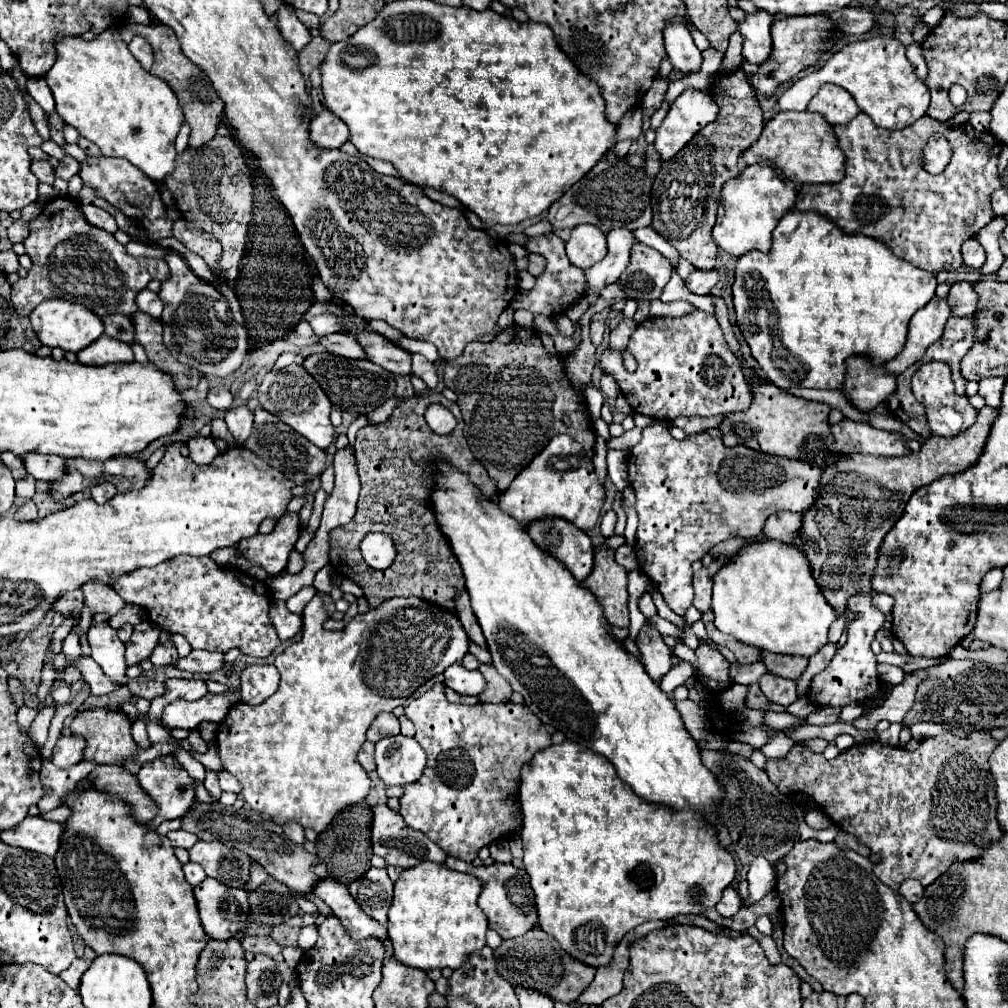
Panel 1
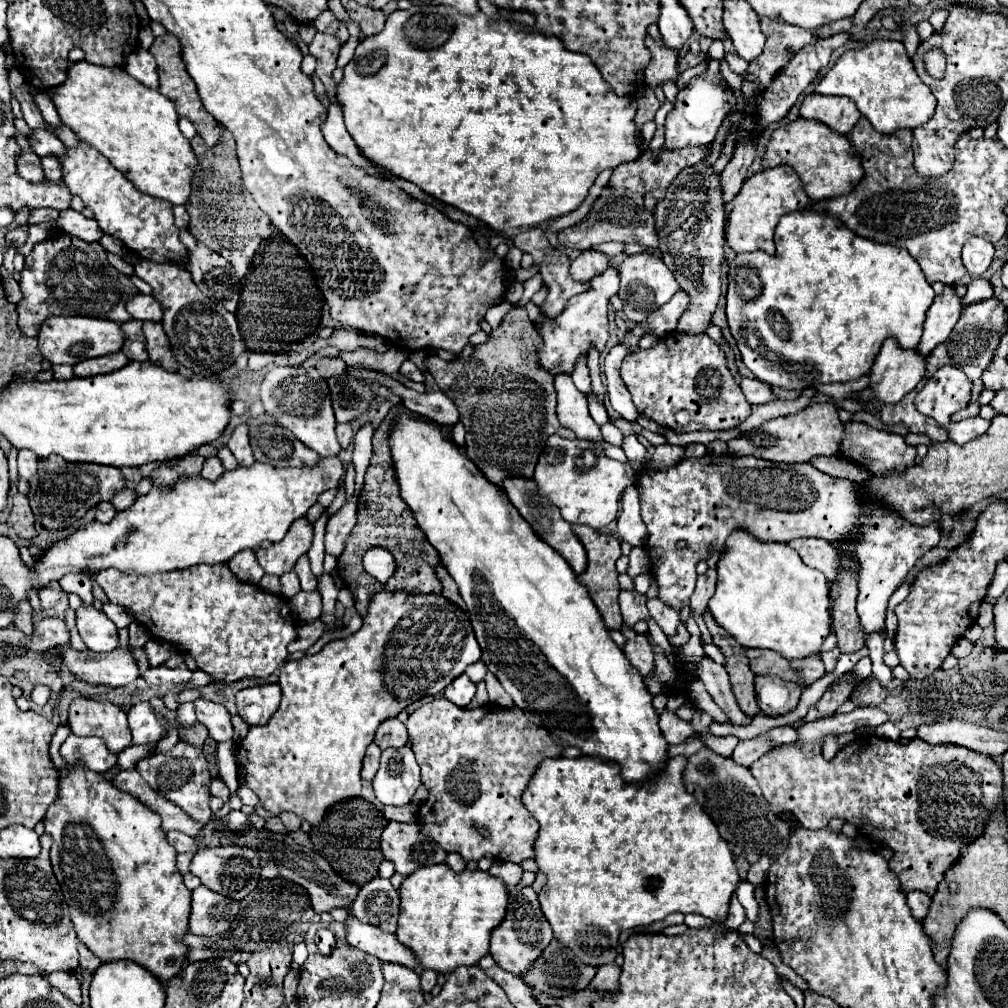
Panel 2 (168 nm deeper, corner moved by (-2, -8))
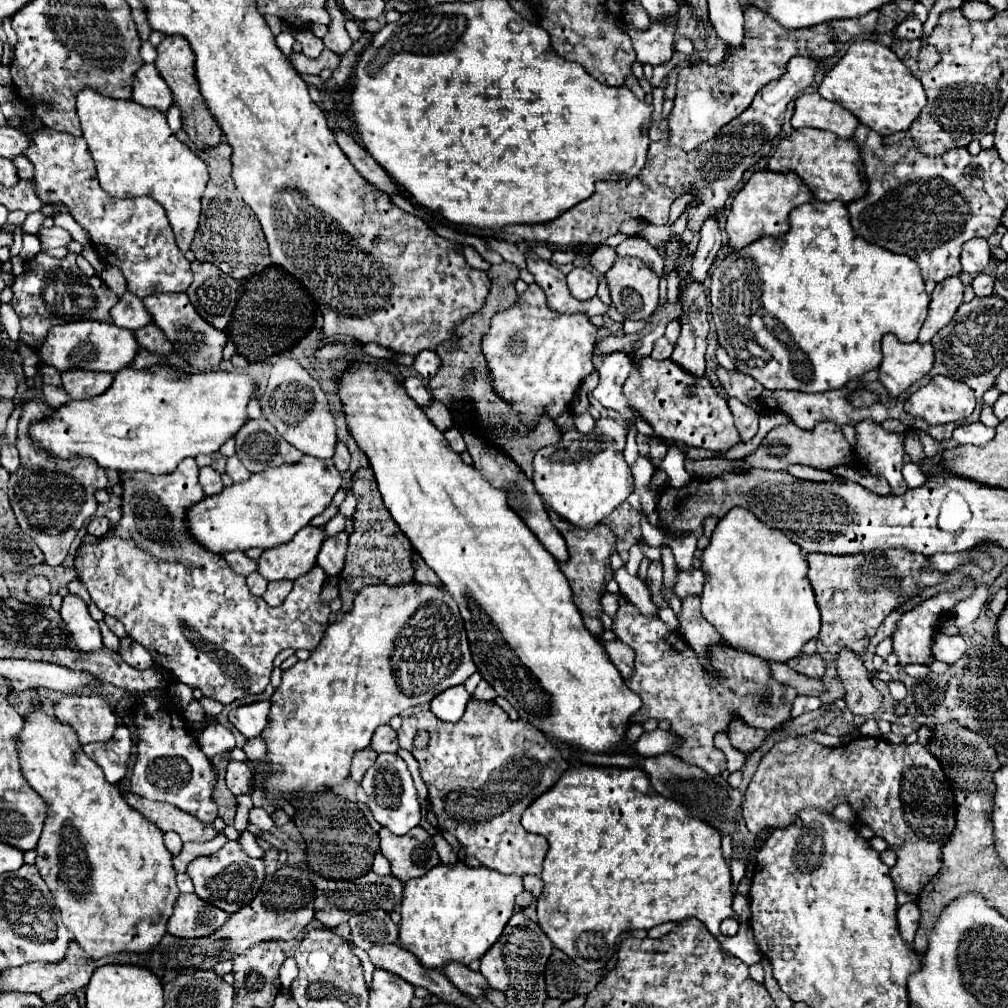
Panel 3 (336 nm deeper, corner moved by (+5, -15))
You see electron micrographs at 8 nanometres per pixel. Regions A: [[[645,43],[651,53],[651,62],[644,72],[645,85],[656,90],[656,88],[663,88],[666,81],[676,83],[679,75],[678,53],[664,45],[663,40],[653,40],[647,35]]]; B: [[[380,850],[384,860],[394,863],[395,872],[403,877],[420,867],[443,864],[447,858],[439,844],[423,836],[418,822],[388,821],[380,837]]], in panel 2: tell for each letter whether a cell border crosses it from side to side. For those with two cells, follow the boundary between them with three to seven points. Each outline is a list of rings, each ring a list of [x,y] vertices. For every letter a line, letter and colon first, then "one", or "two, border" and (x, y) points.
A: one
B: one

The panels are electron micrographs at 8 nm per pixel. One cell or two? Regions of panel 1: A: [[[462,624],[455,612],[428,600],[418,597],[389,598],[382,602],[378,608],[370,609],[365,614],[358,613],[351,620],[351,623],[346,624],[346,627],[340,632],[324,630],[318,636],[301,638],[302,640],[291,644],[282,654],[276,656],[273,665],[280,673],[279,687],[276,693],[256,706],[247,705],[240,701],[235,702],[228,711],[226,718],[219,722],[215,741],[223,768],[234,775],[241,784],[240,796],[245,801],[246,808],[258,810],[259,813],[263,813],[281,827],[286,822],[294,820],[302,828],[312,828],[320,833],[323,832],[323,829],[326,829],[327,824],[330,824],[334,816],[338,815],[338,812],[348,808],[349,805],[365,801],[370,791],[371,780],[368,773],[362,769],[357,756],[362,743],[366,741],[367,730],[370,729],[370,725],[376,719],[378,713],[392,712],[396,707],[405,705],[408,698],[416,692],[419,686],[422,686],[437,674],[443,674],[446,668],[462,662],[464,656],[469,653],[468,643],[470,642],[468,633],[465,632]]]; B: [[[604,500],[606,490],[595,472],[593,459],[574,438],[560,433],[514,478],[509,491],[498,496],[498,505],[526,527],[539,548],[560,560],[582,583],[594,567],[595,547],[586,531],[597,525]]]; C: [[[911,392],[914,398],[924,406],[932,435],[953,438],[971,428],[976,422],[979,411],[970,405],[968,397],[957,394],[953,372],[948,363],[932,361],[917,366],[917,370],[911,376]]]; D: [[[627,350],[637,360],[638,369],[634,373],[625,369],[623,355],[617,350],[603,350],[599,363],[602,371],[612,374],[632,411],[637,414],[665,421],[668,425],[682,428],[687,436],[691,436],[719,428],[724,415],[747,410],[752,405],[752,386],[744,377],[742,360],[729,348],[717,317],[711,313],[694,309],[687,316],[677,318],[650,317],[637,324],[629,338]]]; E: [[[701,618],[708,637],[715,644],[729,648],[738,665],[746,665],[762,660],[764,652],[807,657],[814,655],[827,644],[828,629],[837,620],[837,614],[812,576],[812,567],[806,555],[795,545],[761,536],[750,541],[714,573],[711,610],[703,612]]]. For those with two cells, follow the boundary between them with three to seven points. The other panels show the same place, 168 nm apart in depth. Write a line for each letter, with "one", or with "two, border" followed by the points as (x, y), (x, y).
A: one
B: two, border (526, 527), (534, 519), (549, 515), (563, 517), (585, 532)
C: one
D: two, border (723, 416), (720, 414), (679, 416), (670, 424)
E: two, border (711, 610), (715, 627), (723, 633), (733, 635), (743, 643), (756, 645), (763, 652)

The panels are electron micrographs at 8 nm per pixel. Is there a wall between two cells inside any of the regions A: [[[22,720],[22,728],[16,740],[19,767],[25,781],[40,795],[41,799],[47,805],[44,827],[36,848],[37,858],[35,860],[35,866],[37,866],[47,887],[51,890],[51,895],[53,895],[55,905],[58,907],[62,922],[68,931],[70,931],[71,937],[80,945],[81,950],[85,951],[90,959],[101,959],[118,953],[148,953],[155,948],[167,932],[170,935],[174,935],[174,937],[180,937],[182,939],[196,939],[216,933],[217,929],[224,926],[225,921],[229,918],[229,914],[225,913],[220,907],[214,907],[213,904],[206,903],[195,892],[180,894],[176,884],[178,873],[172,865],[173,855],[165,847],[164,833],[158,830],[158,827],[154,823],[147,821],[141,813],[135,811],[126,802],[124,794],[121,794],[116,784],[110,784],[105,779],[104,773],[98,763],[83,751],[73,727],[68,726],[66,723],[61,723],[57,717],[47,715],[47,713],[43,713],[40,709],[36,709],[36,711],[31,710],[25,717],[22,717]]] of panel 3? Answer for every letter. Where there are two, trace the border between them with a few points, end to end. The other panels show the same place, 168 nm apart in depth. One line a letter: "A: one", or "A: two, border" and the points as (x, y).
A: two, border (180, 894), (174, 902), (172, 913), (166, 923), (168, 931)

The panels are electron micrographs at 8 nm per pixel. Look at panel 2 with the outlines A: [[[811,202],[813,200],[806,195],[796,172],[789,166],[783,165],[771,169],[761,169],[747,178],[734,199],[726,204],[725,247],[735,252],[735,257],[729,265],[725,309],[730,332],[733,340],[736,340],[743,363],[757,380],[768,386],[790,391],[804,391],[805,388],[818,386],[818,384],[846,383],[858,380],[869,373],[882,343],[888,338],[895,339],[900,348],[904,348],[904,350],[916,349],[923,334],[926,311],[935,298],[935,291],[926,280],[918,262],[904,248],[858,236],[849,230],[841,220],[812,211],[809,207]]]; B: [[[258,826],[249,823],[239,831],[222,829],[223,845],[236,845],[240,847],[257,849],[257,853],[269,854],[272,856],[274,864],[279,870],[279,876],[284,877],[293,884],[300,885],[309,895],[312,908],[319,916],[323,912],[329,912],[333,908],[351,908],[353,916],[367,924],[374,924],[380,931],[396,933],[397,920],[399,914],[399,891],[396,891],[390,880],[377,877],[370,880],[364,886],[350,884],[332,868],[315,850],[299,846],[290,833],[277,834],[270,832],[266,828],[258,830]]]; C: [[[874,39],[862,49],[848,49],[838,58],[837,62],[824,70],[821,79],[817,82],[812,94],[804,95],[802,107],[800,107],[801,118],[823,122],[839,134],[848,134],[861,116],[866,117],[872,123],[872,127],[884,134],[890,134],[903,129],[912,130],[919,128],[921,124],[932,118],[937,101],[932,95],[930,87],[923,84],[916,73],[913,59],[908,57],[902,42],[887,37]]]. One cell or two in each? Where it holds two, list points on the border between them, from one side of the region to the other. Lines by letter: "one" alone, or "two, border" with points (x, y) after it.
A: two, border (808, 207), (790, 211), (778, 221), (771, 254), (756, 250), (735, 255)
B: two, border (360, 887), (355, 897), (350, 907)
C: two, border (814, 92), (849, 97), (855, 103), (861, 115)

